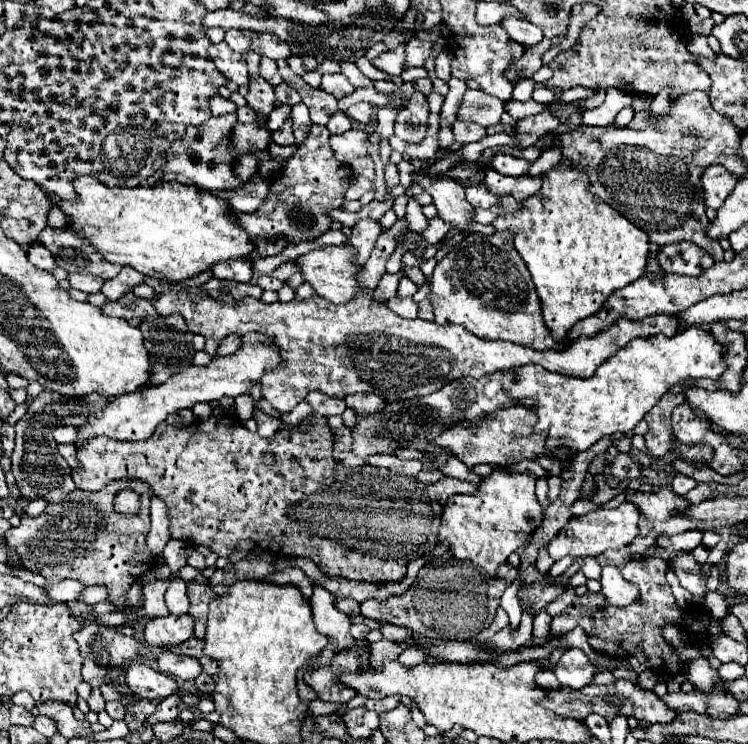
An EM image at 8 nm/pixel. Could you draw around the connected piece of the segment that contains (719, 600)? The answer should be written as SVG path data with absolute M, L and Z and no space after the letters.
M713 591L705 597L705 605L707 605L711 617L717 617L717 619L723 619L727 615L727 609L729 609L725 595L721 595L717 591Z

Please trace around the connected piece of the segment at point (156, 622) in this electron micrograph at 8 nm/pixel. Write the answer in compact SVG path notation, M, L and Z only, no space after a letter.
M191 615L155 617L145 625L145 641L153 647L181 645L193 637L195 619Z

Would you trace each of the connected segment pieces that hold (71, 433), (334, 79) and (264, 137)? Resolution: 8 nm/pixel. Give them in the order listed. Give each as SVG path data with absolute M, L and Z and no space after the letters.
M61 425L55 429L55 441L57 443L73 443L77 437L77 429L75 427L67 427L67 425Z
M335 73L335 75L323 75L321 81L321 89L331 93L335 99L341 99L345 95L351 95L355 91L355 87L347 81L347 77L343 73Z
M237 123L233 125L233 151L243 155L243 153L253 153L255 149L265 149L271 139L271 131L259 127L257 123Z

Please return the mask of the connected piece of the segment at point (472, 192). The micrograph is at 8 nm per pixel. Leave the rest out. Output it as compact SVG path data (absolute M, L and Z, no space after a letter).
M477 183L477 185L465 185L465 193L467 193L467 201L473 207L483 207L489 209L497 203L497 197L491 197L489 189L485 189L485 185Z

